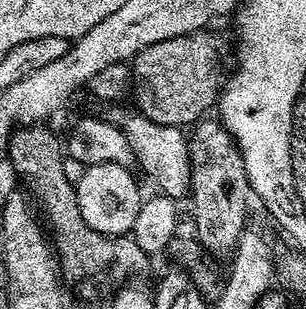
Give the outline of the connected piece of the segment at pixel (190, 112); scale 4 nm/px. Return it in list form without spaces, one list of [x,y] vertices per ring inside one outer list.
[[[201,31],[187,37],[166,39],[146,47],[137,57],[133,57],[131,66],[131,88],[136,93],[135,108],[156,124],[191,127],[205,116],[208,108],[215,106],[220,99],[220,90],[226,80],[226,69],[220,62],[224,53],[224,41],[213,31]]]

